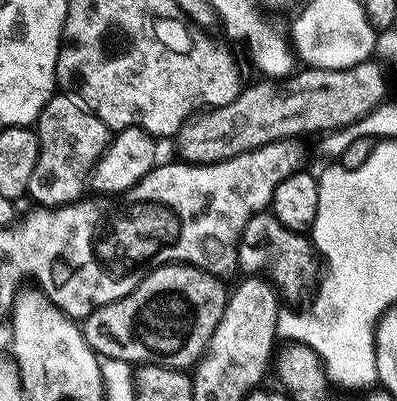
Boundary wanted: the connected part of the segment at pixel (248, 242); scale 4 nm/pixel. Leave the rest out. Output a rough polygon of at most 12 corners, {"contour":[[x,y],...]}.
{"contour":[[269,211],[243,227],[242,274],[264,265],[282,294],[300,291],[315,262],[312,240]]}

